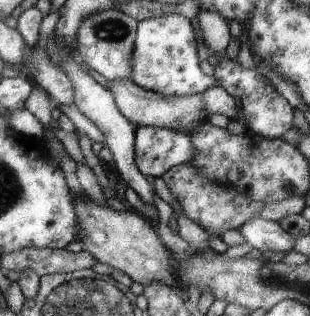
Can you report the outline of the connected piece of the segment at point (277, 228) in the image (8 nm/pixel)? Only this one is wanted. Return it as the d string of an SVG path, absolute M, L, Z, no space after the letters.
M258 217L249 221L247 225L239 229L245 242L259 251L279 251L291 253L293 251L293 238L282 229L279 222L267 221Z

